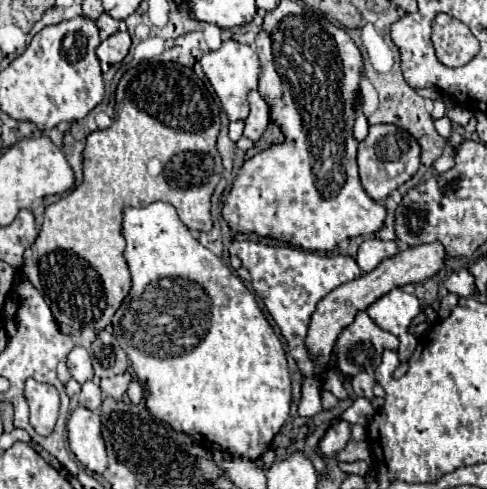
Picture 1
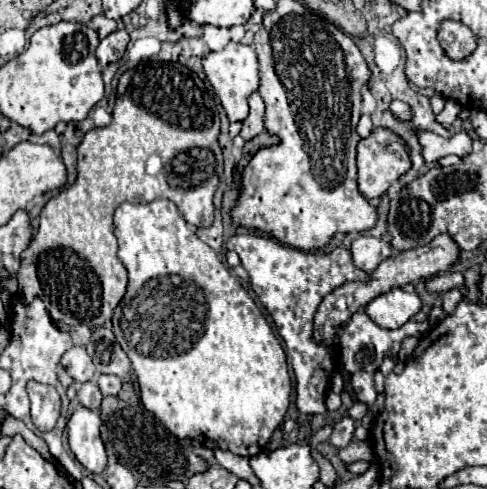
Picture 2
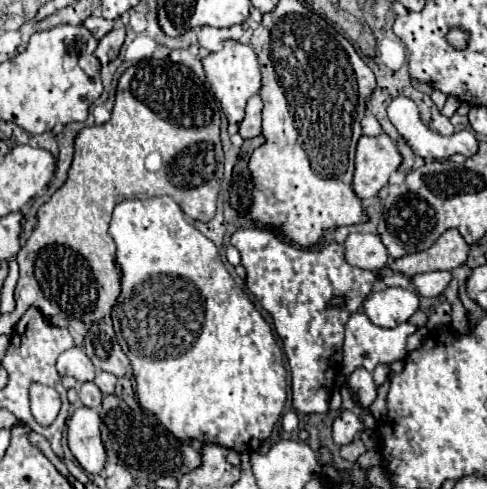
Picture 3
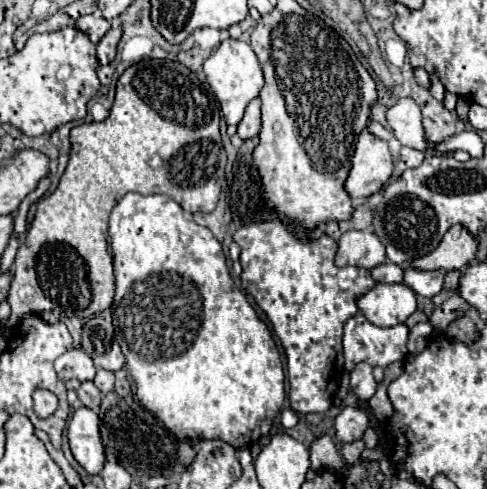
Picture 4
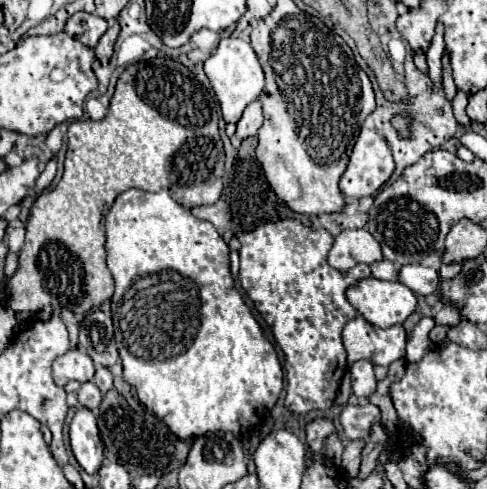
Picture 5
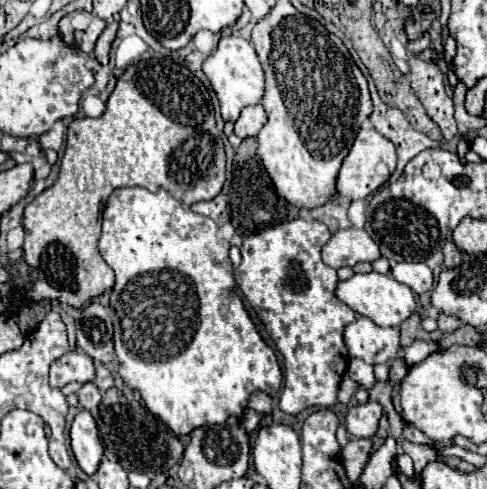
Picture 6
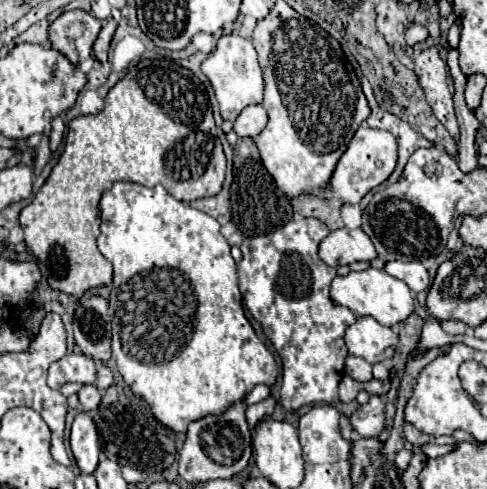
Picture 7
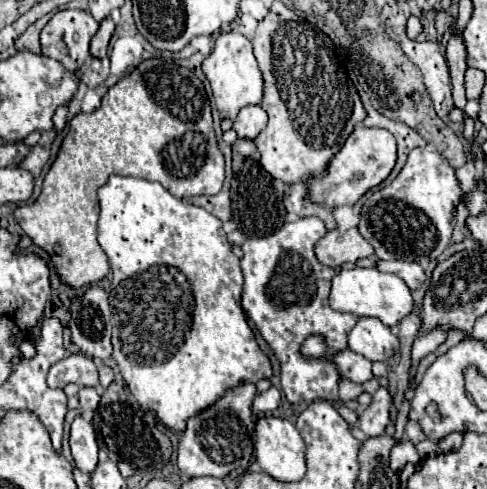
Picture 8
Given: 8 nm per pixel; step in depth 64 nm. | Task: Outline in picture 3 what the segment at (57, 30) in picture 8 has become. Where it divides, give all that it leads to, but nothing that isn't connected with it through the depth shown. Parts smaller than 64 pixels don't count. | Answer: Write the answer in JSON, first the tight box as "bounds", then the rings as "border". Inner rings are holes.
{"bounds":[82,14,114,40],"border":[[[94,14],[94,16],[86,18],[86,20],[82,22],[82,26],[84,26],[84,28],[88,28],[88,30],[92,32],[92,36],[96,36],[96,40],[100,40],[102,36],[106,36],[106,34],[114,28],[114,22],[110,22],[110,20],[102,18],[100,14]]]}

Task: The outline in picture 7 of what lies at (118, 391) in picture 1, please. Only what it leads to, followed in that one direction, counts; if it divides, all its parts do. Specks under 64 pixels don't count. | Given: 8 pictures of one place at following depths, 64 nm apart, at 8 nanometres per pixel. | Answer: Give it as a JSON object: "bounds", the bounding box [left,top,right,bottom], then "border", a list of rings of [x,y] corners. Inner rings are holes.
{"bounds":[96,362,112,390],"border":[[[96,362],[98,366],[98,380],[96,380],[96,386],[100,390],[106,390],[110,384],[112,384],[112,370],[108,366],[104,366],[102,362]]]}

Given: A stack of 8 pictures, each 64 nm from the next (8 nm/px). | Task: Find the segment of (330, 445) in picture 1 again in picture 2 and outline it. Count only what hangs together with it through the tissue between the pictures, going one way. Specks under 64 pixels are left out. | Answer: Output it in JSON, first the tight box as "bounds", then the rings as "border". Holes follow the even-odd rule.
{"bounds":[330,416,354,448],"border":[[[344,416],[340,418],[336,424],[334,424],[334,432],[330,436],[330,444],[338,446],[338,448],[344,448],[348,446],[348,442],[354,438],[354,420],[350,416]]]}

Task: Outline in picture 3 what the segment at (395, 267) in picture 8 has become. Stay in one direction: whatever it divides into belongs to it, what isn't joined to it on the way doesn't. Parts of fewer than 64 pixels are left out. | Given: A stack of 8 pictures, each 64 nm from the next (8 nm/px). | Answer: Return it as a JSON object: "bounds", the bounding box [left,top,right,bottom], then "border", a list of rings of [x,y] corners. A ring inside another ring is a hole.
{"bounds":[410,272,452,298],"border":[[[426,272],[426,274],[416,274],[410,280],[416,286],[416,292],[420,296],[436,298],[448,286],[448,282],[452,280],[452,274],[450,272]]]}

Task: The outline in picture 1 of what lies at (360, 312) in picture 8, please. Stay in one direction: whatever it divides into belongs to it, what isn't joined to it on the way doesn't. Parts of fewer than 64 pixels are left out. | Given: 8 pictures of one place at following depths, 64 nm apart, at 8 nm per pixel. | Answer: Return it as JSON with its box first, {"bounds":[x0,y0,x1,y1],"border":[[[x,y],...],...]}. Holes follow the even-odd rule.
{"bounds":[366,288,422,336],"border":[[[394,288],[392,292],[384,294],[374,304],[370,304],[366,312],[382,330],[388,330],[388,332],[400,336],[400,334],[408,332],[410,322],[414,320],[414,316],[418,316],[422,312],[422,308],[414,294]]]}

